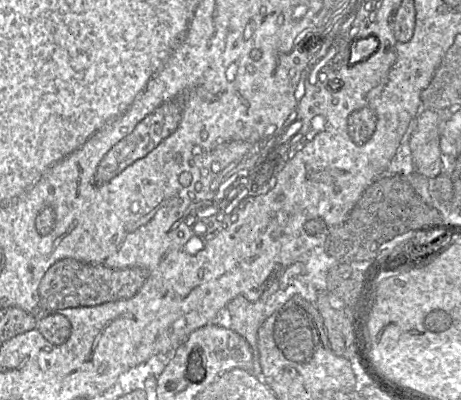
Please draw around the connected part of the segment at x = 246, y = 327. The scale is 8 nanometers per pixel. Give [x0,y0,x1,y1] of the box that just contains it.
[226,281,279,383]

